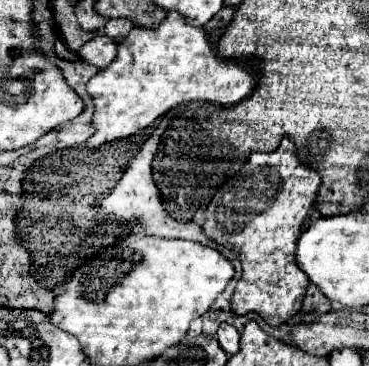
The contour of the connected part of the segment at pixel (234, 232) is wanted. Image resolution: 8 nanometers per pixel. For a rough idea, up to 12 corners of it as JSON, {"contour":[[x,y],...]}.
{"contour":[[283,137],[213,195],[203,231],[231,247],[237,315],[301,309],[295,261],[319,173]]}

